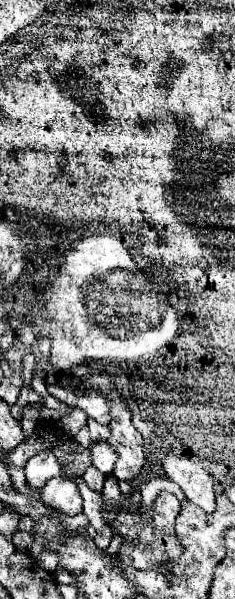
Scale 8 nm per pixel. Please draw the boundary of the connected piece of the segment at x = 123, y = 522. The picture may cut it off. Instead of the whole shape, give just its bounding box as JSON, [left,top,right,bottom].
[111,492,183,578]

